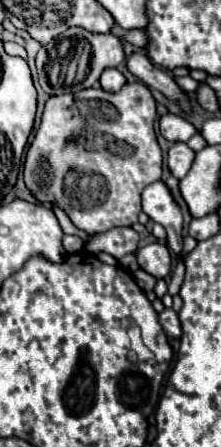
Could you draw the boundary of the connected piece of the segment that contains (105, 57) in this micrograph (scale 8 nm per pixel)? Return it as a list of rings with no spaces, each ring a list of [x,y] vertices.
[[[69,28],[65,34],[59,36],[59,40],[61,38],[83,38],[89,40],[91,44],[91,62],[89,62],[89,72],[85,76],[87,80],[85,88],[91,88],[99,80],[105,68],[115,68],[125,60],[121,40],[113,34],[93,34],[83,28]]]

